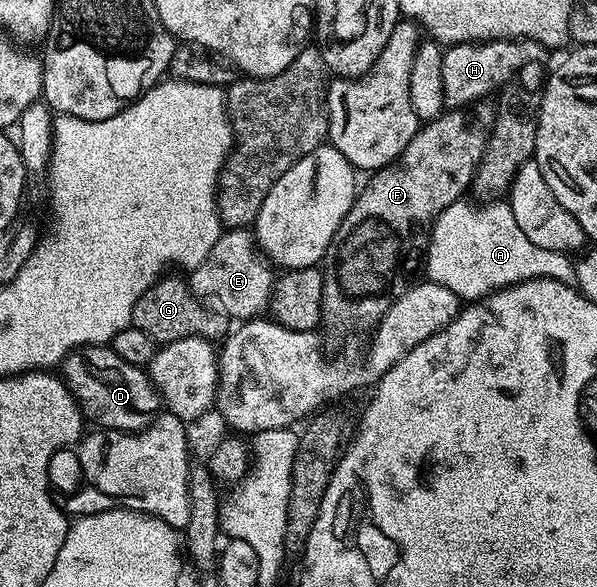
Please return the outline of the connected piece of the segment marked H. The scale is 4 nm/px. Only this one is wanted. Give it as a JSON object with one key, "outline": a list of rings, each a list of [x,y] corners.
{"outline":[[[490,40],[471,44],[453,44],[442,58],[442,86],[445,105],[460,110],[488,98],[492,91],[503,89],[515,72],[527,64],[536,64],[546,56],[546,49],[533,40]]]}

